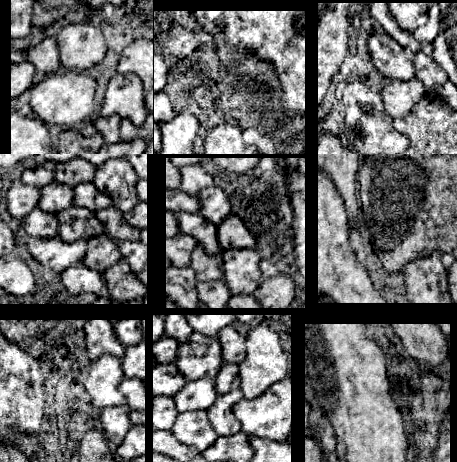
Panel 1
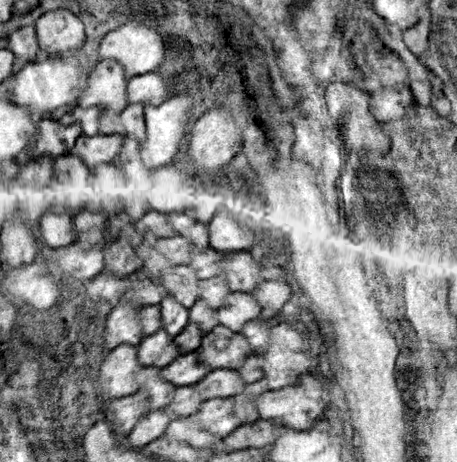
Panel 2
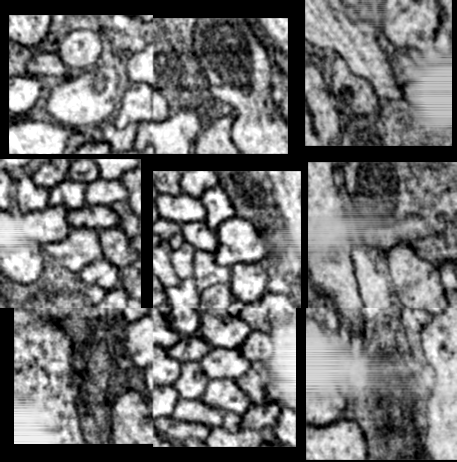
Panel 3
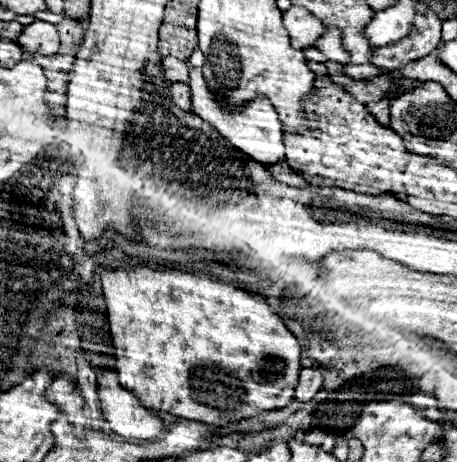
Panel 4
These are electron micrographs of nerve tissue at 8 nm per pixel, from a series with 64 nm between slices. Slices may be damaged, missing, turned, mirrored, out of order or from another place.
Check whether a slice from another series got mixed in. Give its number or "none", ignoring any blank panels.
4

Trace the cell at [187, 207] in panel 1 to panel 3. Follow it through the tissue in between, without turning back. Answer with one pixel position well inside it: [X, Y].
[182, 210]

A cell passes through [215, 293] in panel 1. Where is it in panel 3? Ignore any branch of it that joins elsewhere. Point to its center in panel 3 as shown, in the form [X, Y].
[215, 302]

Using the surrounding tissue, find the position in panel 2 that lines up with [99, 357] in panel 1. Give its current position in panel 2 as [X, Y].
[113, 350]

